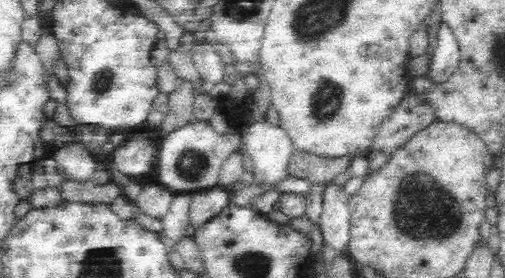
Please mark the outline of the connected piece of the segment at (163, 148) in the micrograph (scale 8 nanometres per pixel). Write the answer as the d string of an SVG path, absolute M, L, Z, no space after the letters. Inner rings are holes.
M194 119L162 137L158 148L155 148L149 181L167 187L176 194L193 194L200 192L202 188L212 189L217 186L217 176L223 160L238 151L240 146L240 132L236 129L230 128L226 133L220 134L209 122Z

